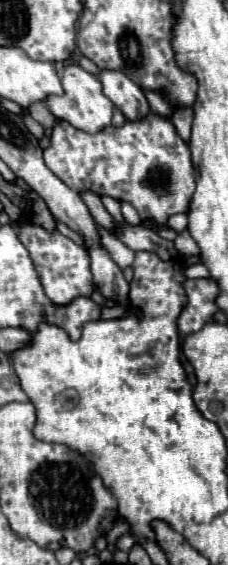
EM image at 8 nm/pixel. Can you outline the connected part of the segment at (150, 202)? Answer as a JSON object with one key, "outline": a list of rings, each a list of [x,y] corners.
{"outline":[[[149,113],[139,121],[125,121],[123,127],[107,125],[95,135],[75,129],[67,121],[61,121],[51,133],[51,147],[47,147],[43,155],[45,165],[75,193],[79,189],[91,189],[99,195],[109,195],[117,201],[127,201],[139,211],[141,217],[153,217],[159,225],[163,225],[175,213],[189,211],[191,193],[195,191],[191,153],[187,143],[179,137],[171,119],[163,115]]]}

